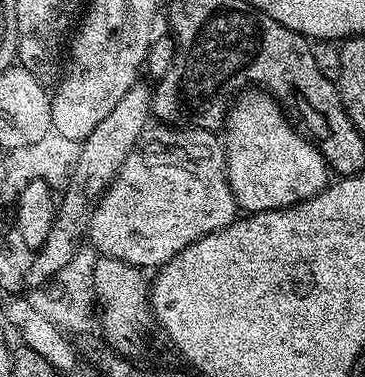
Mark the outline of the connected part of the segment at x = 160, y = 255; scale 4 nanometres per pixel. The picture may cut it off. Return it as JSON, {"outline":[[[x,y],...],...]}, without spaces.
{"outline":[[[146,128],[142,138],[126,155],[120,172],[99,196],[98,204],[86,224],[87,240],[96,244],[97,254],[114,257],[145,271],[164,265],[199,237],[226,228],[238,217],[238,206],[228,182],[221,138],[211,129],[156,128],[160,129]]]}

